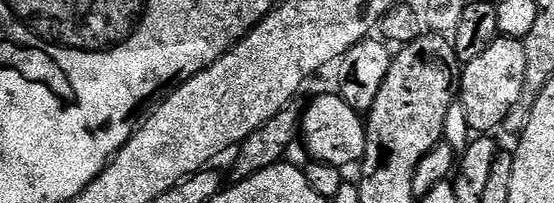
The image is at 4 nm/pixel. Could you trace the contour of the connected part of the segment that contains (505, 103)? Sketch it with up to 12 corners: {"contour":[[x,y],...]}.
{"contour":[[497,37],[458,77],[458,101],[476,135],[520,104],[526,51]]}

